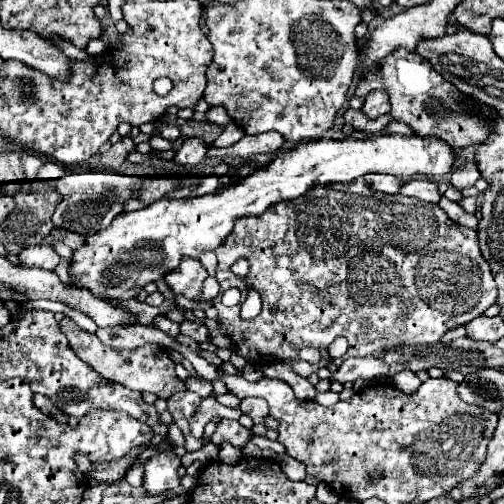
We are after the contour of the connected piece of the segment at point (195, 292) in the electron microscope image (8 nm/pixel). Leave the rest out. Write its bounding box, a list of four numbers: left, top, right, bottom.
[164,256,208,300]

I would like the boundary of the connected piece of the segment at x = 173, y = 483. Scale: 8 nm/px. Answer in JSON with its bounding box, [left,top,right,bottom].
[142,450,180,496]

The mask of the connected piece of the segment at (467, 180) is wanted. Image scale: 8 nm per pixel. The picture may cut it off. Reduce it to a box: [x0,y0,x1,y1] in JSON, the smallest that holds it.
[450,164,480,192]

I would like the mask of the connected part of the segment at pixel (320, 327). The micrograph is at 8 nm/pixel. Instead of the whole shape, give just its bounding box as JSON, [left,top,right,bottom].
[214,178,496,376]

